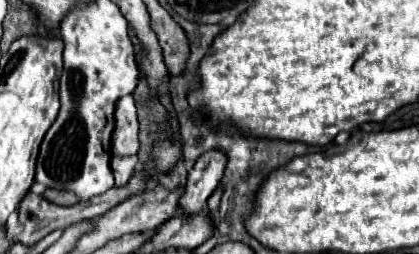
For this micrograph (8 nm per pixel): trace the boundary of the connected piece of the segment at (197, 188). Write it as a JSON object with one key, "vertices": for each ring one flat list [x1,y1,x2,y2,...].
{"vertices":[[207,152,189,170,185,190,179,198,181,214,199,214,207,206,207,198,217,190,221,180,221,168,225,168,225,156,221,152]]}

